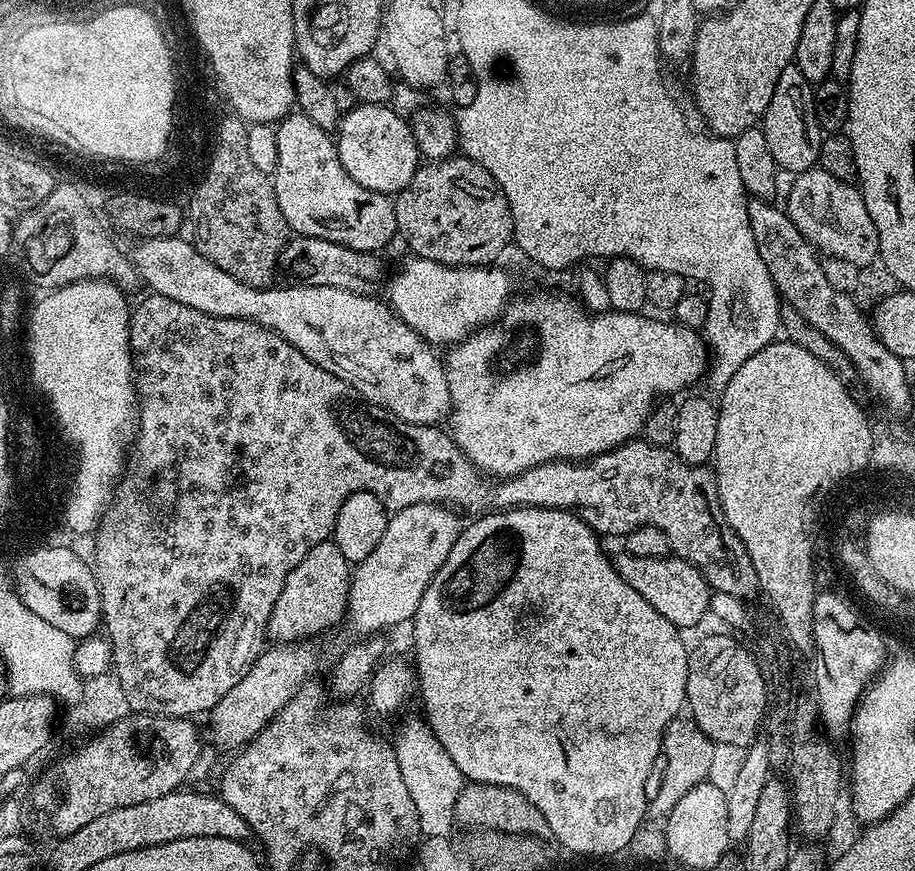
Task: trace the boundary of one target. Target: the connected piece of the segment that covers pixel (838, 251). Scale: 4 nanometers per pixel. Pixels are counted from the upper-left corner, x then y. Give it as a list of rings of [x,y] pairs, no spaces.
[[[819,166],[799,173],[793,180],[796,181],[788,188],[786,211],[814,249],[861,266],[877,263],[880,255],[878,230],[874,218],[870,218],[870,210],[866,210],[864,195],[855,183],[842,182]]]

